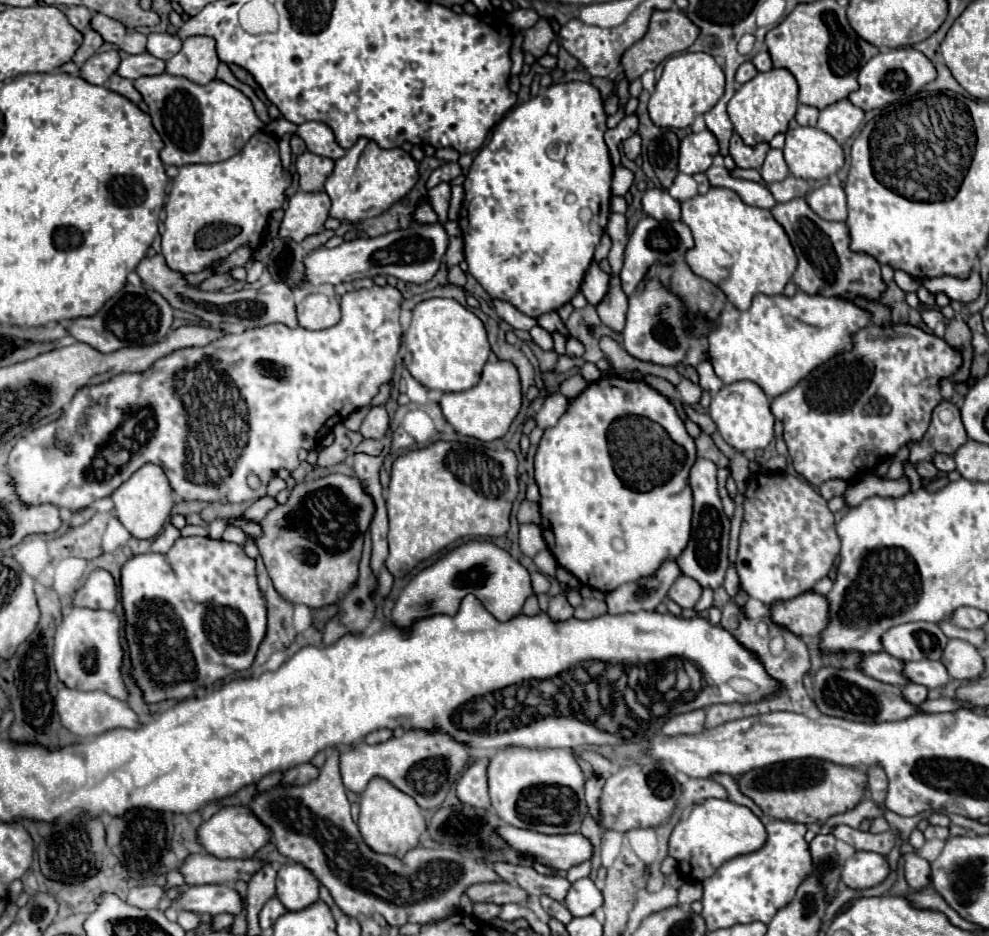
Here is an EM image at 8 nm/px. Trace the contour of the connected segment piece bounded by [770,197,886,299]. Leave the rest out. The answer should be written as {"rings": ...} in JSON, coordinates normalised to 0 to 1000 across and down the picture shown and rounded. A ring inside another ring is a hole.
{"rings":[[[809,210],[797,217],[785,217],[779,225],[793,243],[807,272],[807,285],[801,294],[801,300],[809,311],[833,317],[863,319],[866,315],[872,315],[878,319],[890,319],[890,313],[896,309],[890,296],[890,281],[876,270],[866,270],[859,266],[859,247],[855,238],[833,236]]]}

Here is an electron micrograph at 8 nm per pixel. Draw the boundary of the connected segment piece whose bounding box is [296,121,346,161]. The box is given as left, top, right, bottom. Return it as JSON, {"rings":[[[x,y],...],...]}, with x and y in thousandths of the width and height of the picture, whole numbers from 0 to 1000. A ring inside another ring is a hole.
{"rings":[[[309,129],[301,136],[299,144],[303,144],[311,157],[311,161],[326,166],[326,168],[334,168],[334,170],[344,170],[350,161],[340,153],[336,138],[330,131],[324,129]]]}

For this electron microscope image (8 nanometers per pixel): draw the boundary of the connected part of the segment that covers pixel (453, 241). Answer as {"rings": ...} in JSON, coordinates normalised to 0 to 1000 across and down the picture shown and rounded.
{"rings":[[[455,253],[453,266],[451,266],[451,283],[459,285],[469,277],[467,272],[467,255],[465,253]]]}

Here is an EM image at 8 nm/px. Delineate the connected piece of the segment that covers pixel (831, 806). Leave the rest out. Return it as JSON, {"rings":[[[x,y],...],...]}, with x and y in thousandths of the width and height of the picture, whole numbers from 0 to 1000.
{"rings":[[[805,811],[756,824],[754,828],[744,830],[744,834],[750,847],[758,851],[770,864],[770,869],[791,877],[817,881],[831,879],[839,871],[863,864],[876,847],[878,830],[874,824],[863,819],[851,819],[831,811]]]}

